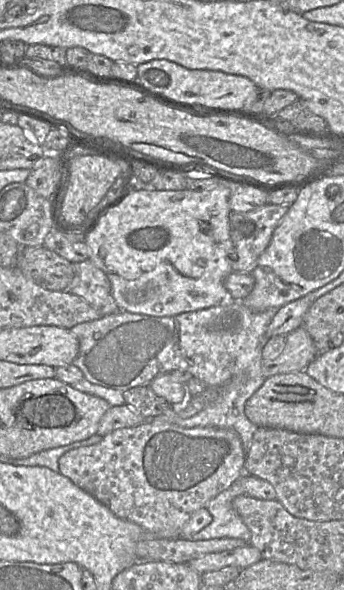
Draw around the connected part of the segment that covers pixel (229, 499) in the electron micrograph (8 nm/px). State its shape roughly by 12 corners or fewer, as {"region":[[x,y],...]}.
{"region":[[241,477],[207,504],[209,525],[191,540],[250,540],[233,508],[244,494]]}

